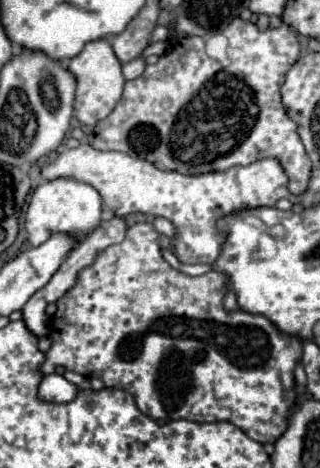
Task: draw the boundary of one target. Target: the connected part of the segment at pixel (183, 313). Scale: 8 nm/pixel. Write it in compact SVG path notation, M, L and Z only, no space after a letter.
M137 223L127 229L127 235L121 243L107 247L101 251L95 259L95 263L87 269L81 271L79 281L75 287L71 287L59 301L57 301L57 313L51 317L51 349L45 353L45 363L39 367L43 375L51 375L55 367L63 365L69 371L81 373L85 377L99 377L105 387L113 389L123 389L131 393L137 401L137 407L149 415L151 419L165 419L165 421L175 421L175 419L187 419L195 423L215 423L215 421L229 421L243 429L251 439L259 443L275 443L275 439L287 429L287 415L291 405L295 403L295 377L293 369L297 361L301 359L301 339L289 333L283 333L281 329L275 327L267 317L247 313L243 309L237 311L225 311L223 307L223 297L227 293L227 277L215 269L207 271L205 275L199 277L189 277L177 269L173 269L161 255L161 245L159 245L159 233L155 233L155 227L151 223Z

